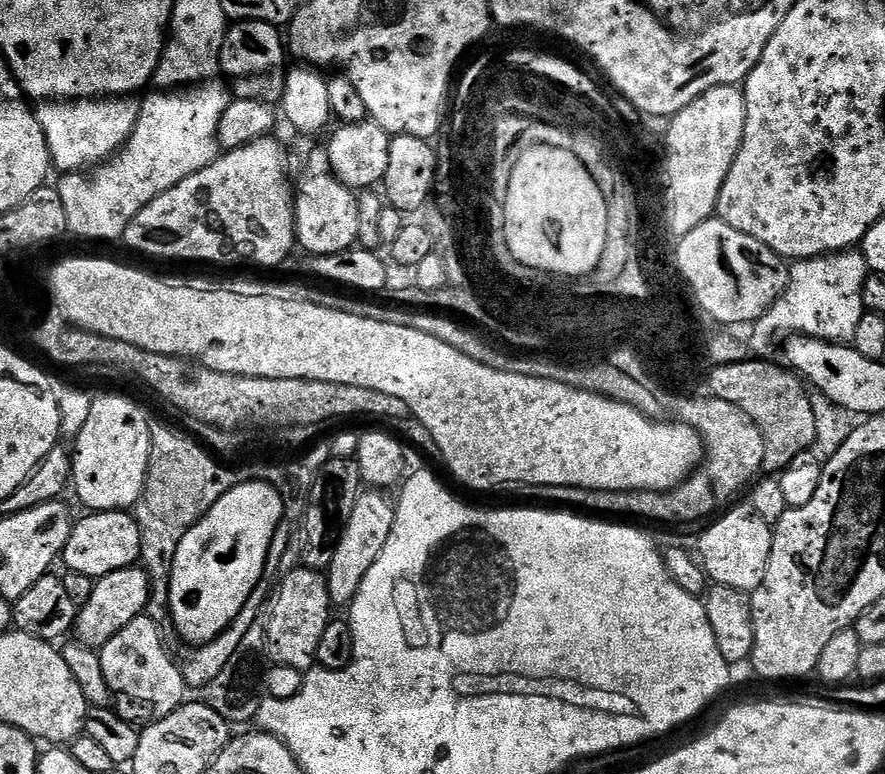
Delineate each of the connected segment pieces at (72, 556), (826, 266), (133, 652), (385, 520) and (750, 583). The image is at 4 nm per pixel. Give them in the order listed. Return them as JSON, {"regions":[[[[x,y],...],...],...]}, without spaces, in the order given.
{"regions":[[[[128,512],[84,514],[72,525],[72,533],[62,553],[63,567],[70,572],[99,578],[114,570],[133,567],[140,560],[140,527]]],[[[860,250],[830,252],[826,256],[815,256],[809,260],[795,261],[788,273],[786,290],[754,323],[754,338],[750,343],[751,351],[760,358],[771,357],[773,355],[771,353],[772,347],[775,346],[776,339],[778,339],[778,344],[781,338],[787,337],[789,334],[813,336],[833,344],[851,342],[855,332],[858,331],[858,322],[862,322],[866,311],[864,306],[864,287],[869,275],[868,263],[863,251]]],[[[148,615],[134,618],[130,626],[118,630],[106,646],[99,649],[102,674],[111,690],[124,703],[119,709],[120,717],[137,726],[147,726],[174,714],[185,703],[186,685],[180,673],[180,665],[172,658],[167,644],[160,637],[160,628]]],[[[384,490],[361,491],[354,510],[350,513],[350,522],[346,522],[346,530],[340,536],[338,550],[334,550],[334,562],[330,562],[326,579],[328,593],[337,609],[347,609],[358,594],[358,586],[362,586],[362,578],[370,574],[370,566],[378,562],[382,554],[382,546],[386,546],[386,538],[390,538],[390,530],[394,530],[396,517],[396,500]]],[[[729,507],[725,511],[729,512],[721,520],[713,519],[707,525],[709,528],[700,536],[698,559],[712,584],[734,586],[734,590],[751,594],[760,589],[770,566],[773,525],[762,522],[762,518],[758,518],[751,507],[736,507]]]]}

